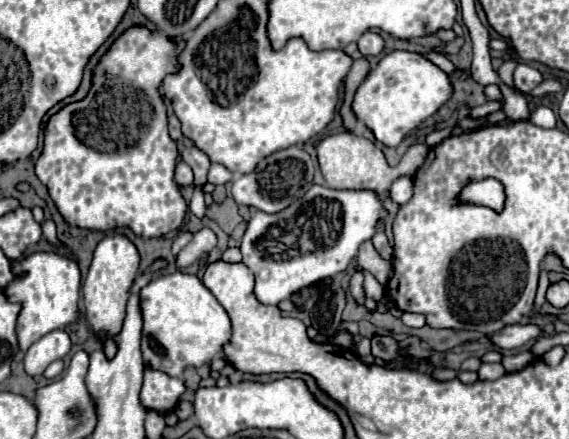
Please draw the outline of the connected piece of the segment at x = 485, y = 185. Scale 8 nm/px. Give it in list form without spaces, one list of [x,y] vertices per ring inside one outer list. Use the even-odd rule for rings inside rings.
[[[494,177],[470,181],[462,187],[462,191],[458,195],[458,203],[484,205],[484,207],[490,207],[496,213],[500,213],[504,209],[504,201],[506,201],[504,185]]]

